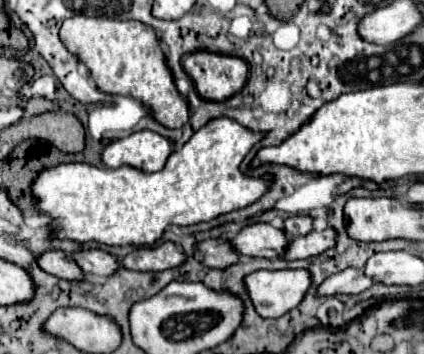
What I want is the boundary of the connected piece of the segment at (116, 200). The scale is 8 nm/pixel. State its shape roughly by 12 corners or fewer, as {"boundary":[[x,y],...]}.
{"boundary":[[211,119],[163,171],[63,163],[33,183],[59,237],[145,247],[273,185],[265,133]]}

